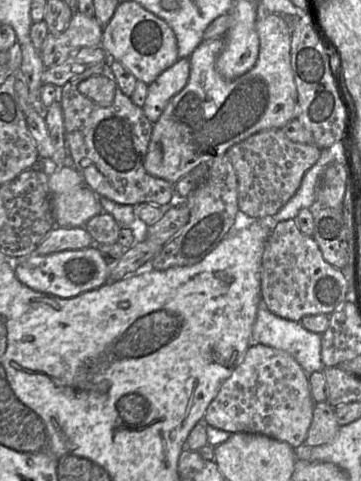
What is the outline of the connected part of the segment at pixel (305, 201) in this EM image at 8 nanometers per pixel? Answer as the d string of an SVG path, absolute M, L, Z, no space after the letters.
M321 148L321 154L317 162L306 171L301 184L295 194L271 217L251 218L268 223L270 233L280 221L295 219L303 208L310 208L315 203L315 185L327 168L334 161L334 156L328 148Z

